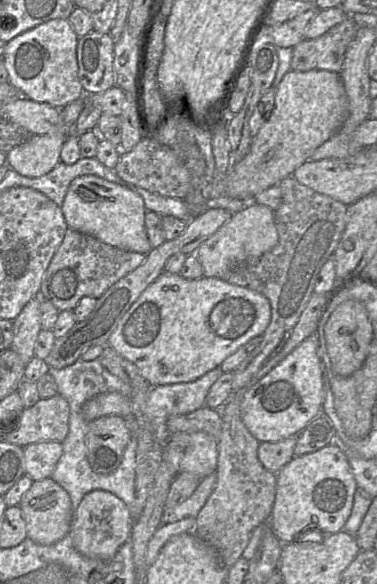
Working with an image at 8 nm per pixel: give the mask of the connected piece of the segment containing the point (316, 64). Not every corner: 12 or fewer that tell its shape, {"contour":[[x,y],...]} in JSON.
{"contour":[[347,16],[293,47],[291,70],[340,73],[359,28]]}

